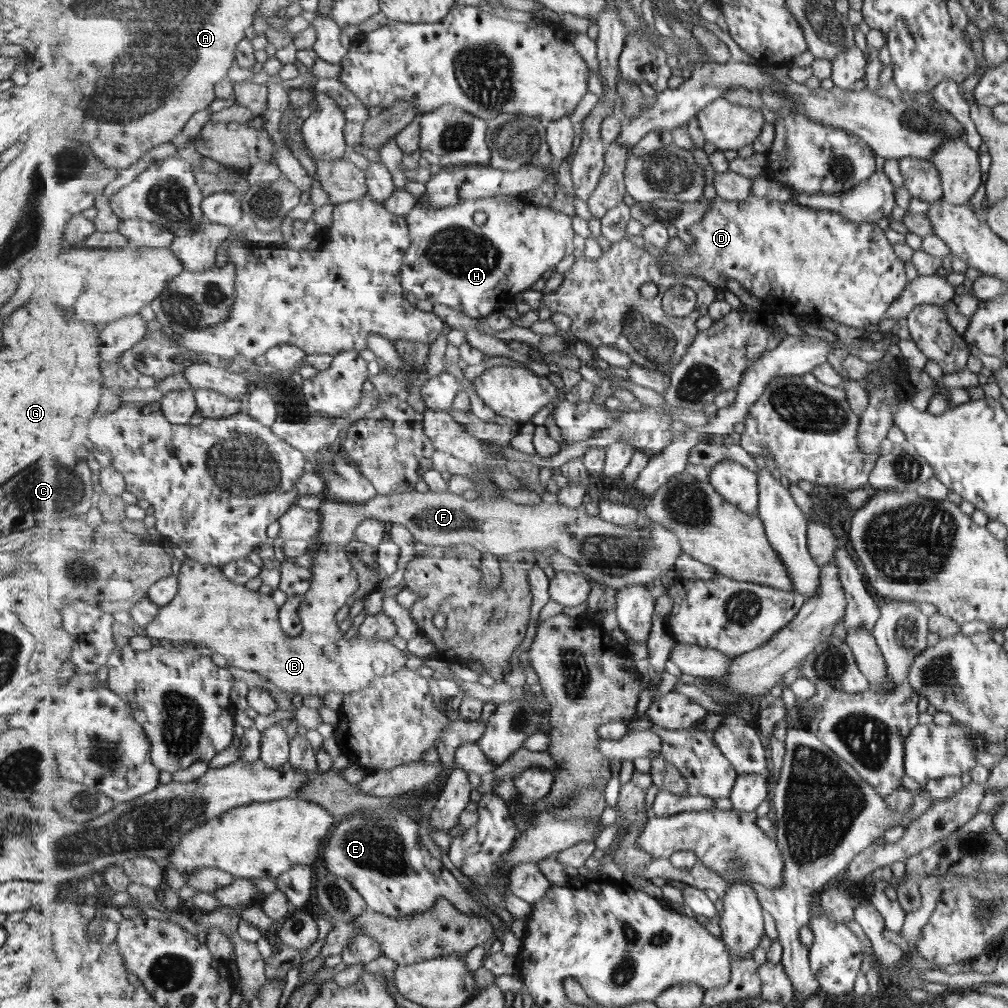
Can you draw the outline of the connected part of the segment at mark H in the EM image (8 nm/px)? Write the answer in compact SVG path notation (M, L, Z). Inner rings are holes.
M426 191L417 203L413 206L412 214L406 218L408 223L408 230L411 240L410 248L407 254L404 256L403 266L401 268L401 280L405 290L410 291L418 300L428 300L432 304L444 304L459 312L464 313L471 318L483 318L483 316L490 315L497 310L500 310L505 304L511 303L520 292L531 288L539 278L546 278L551 270L555 270L557 264L561 260L565 260L565 256L573 254L575 250L575 244L573 244L573 224L571 224L571 216L564 214L563 212L556 212L550 210L549 207L541 207L537 205L531 205L525 203L518 197L513 202L505 202L498 200L497 196L491 196L491 198L481 198L481 200L466 200L460 202L455 206L445 206L445 208L433 208L431 202L429 202L429 194ZM482 212L487 215L486 222L479 226L475 222L475 214Z

